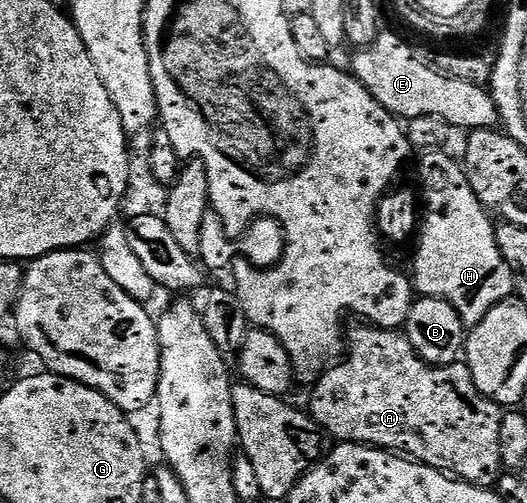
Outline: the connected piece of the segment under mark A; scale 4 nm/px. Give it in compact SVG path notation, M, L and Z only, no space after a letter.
M360 325L364 327L347 328L346 354L339 360L340 364L329 366L324 374L315 380L316 388L312 391L312 408L310 414L322 430L329 436L332 435L340 443L362 443L370 447L379 447L393 453L403 453L417 463L424 463L466 483L477 483L479 487L492 487L502 474L500 462L500 434L502 433L502 408L493 399L487 399L474 385L474 377L470 373L467 362L457 361L449 363L446 367L434 367L425 361L421 355L410 345L407 334L396 329L378 327L375 325Z

